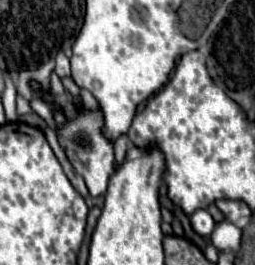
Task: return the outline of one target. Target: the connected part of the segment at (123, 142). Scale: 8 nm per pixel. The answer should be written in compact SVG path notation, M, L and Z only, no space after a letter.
M121 134L117 138L117 142L115 142L115 160L117 160L117 166L123 162L127 148L129 148L129 138L127 138L127 134Z

